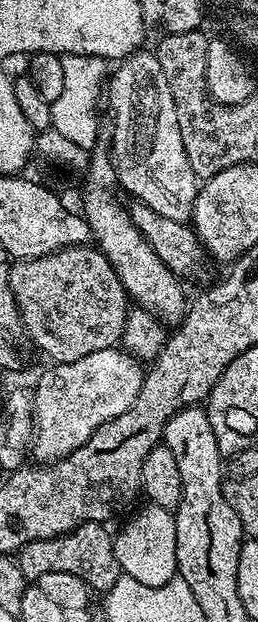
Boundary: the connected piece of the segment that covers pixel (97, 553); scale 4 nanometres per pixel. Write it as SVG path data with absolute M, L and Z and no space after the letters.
M86 522L83 526L77 526L75 530L69 530L55 538L28 543L16 554L20 572L31 579L44 576L48 572L68 572L68 576L84 580L91 591L110 590L120 577L120 571L114 551L114 539L111 531L106 531L106 528L101 522Z

